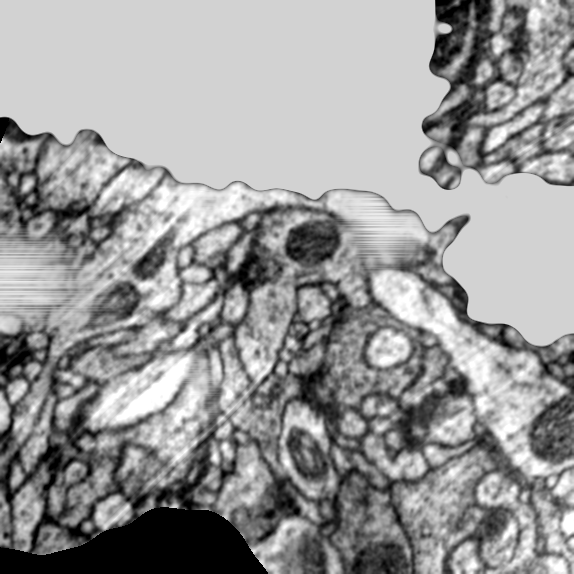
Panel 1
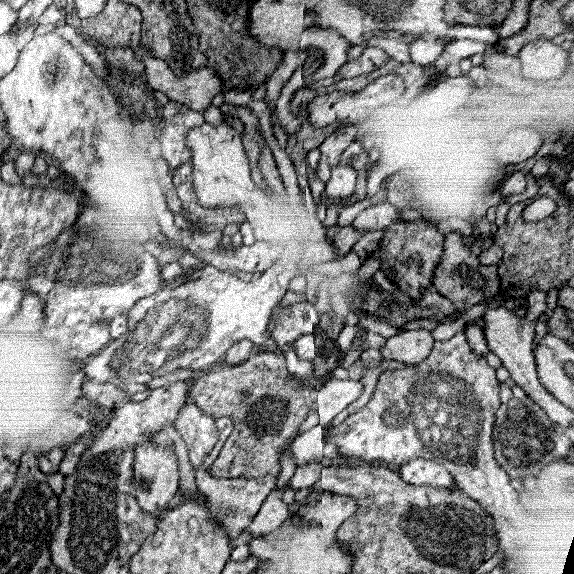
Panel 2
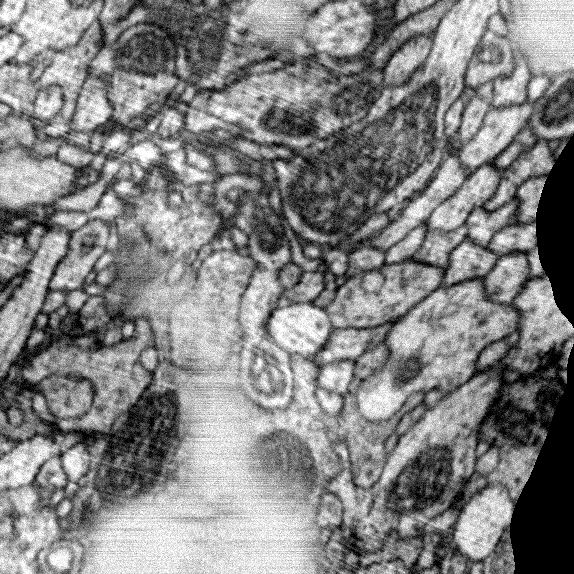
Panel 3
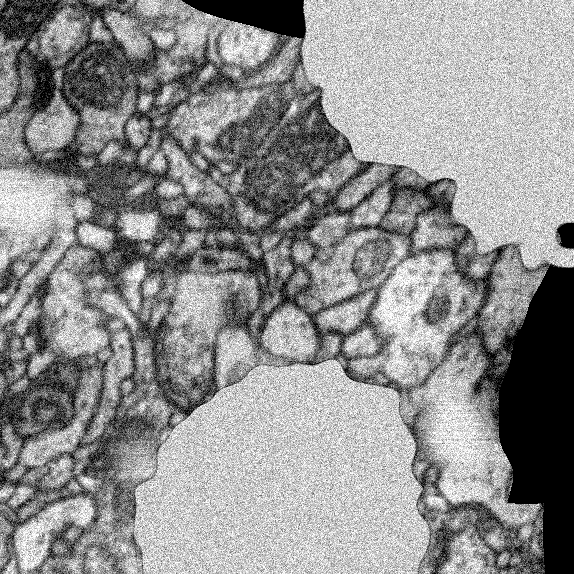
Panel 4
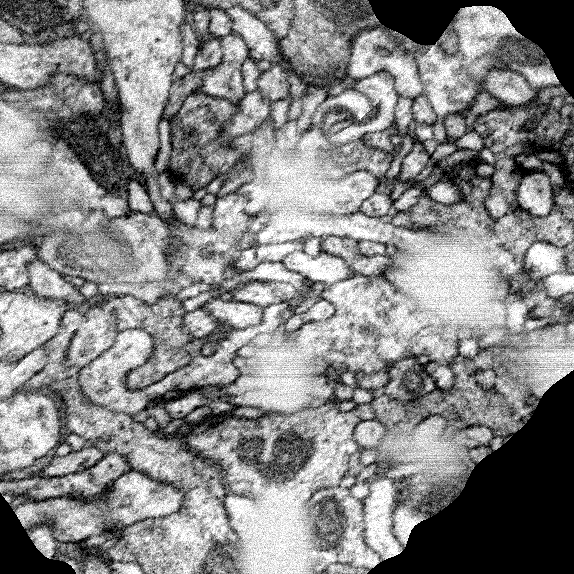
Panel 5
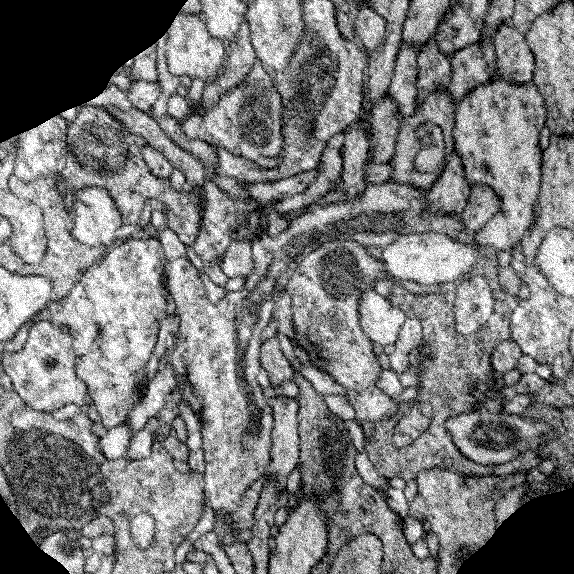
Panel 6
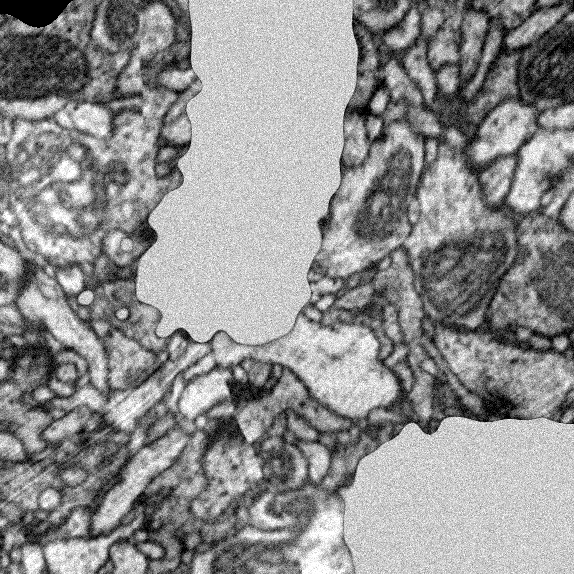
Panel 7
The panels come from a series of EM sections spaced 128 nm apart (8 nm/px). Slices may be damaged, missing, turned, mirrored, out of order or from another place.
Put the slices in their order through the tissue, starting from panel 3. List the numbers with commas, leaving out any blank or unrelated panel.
3, 4, 6, 1, 5, 2, 7

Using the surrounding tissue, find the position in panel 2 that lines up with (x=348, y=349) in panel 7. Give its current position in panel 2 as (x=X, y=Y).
(x=214, y=190)

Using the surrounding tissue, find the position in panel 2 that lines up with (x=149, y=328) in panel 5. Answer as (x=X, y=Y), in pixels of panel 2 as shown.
(x=242, y=407)

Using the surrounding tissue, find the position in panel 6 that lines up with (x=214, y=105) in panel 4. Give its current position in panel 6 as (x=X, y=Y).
(x=207, y=117)

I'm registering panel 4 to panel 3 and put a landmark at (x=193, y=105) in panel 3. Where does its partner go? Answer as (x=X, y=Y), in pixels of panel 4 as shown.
(x=146, y=133)

